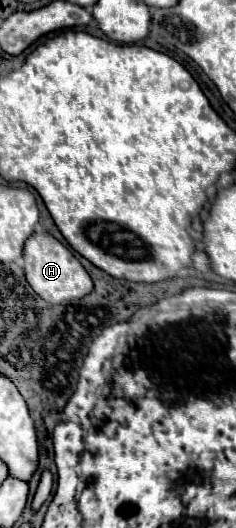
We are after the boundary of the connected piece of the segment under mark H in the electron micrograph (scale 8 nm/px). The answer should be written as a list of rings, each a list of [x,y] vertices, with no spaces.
[[[34,233],[24,245],[24,273],[28,285],[50,305],[74,303],[92,291],[90,275],[78,263],[74,253],[48,233]]]

